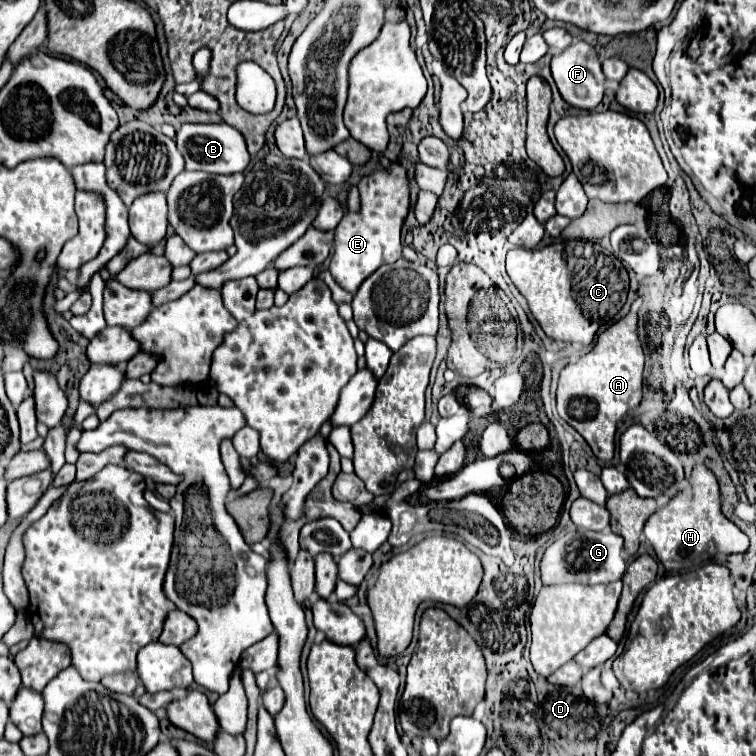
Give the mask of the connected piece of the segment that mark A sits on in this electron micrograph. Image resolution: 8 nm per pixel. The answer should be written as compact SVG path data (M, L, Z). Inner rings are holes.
M631 308L627 316L599 334L599 340L589 354L561 370L557 386L557 412L585 438L593 454L603 462L613 458L617 420L641 402L643 362L645 356L637 336L637 310Z

